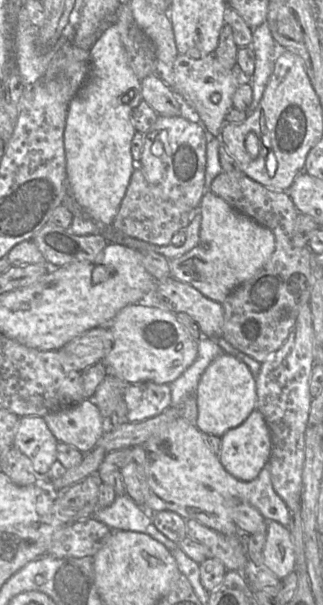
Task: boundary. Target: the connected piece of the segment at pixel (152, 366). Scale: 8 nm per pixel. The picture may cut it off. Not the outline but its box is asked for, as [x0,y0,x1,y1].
[101,304,198,384]

